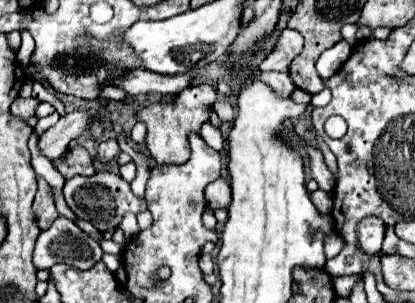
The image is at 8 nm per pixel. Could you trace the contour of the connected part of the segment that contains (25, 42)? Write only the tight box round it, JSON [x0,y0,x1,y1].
[16,31,35,69]

